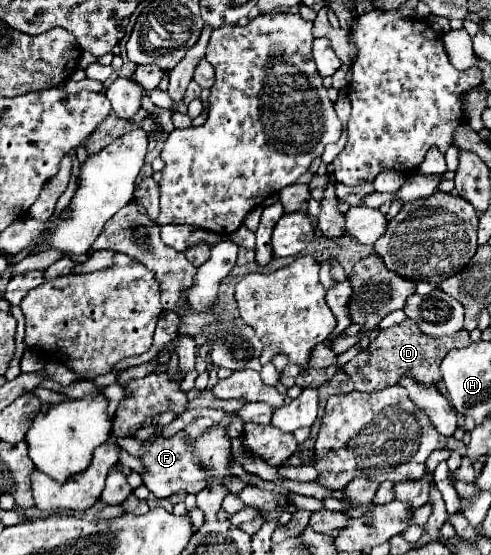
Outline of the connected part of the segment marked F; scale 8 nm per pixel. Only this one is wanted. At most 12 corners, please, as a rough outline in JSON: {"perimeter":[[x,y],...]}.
{"perimeter":[[197,418],[173,438],[129,436],[119,446],[143,462],[157,498],[197,494],[205,472],[189,442],[213,420]]}

